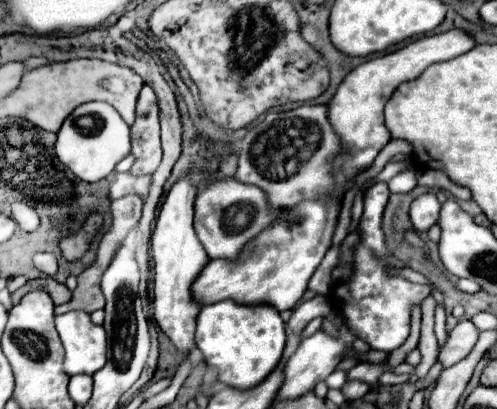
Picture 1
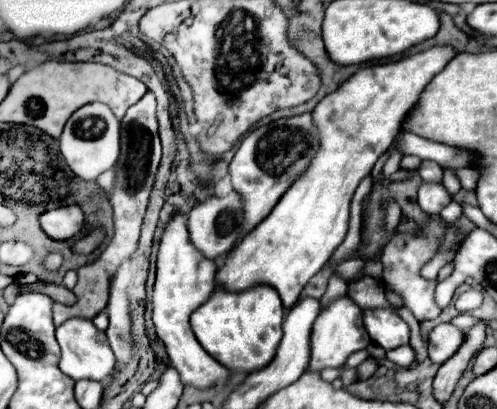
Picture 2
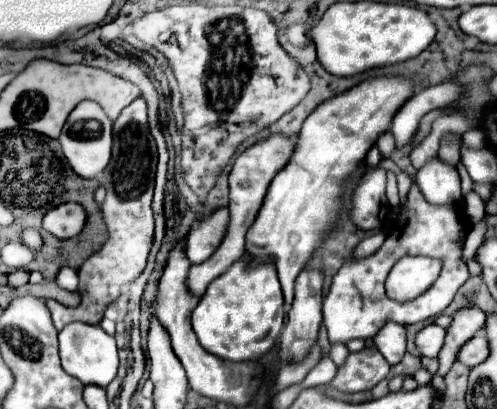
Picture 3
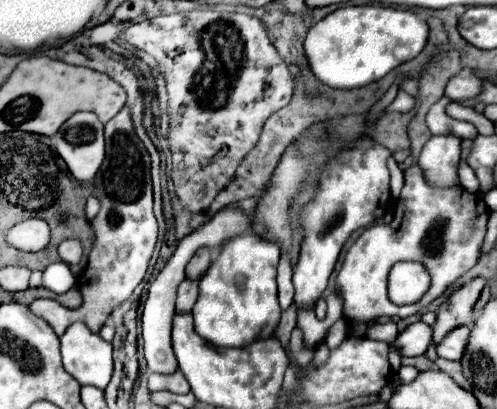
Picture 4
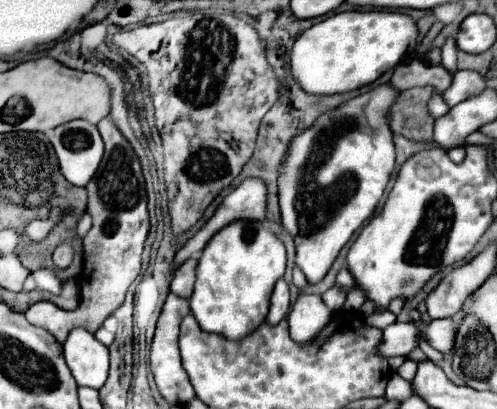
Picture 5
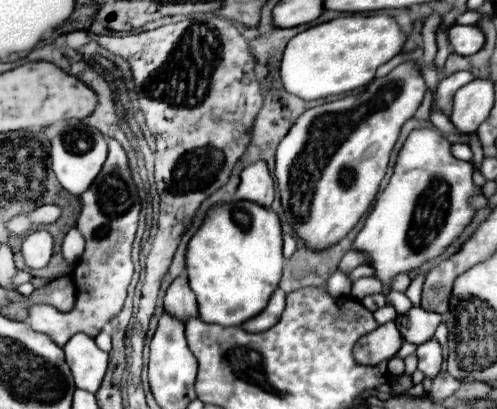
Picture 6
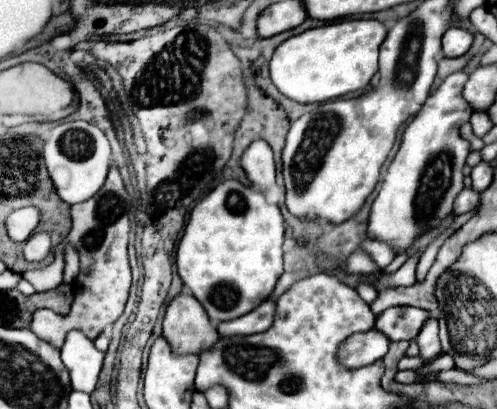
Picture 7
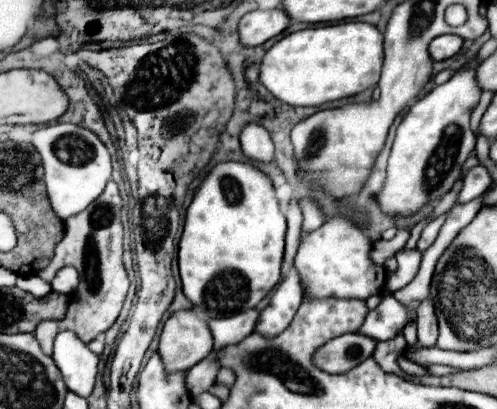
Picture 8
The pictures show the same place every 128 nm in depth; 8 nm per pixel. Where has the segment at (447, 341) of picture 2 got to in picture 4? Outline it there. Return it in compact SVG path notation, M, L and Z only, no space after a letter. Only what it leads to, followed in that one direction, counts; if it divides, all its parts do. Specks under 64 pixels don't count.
M424 322L410 324L402 334L396 336L394 342L402 356L422 356L432 344L432 328Z

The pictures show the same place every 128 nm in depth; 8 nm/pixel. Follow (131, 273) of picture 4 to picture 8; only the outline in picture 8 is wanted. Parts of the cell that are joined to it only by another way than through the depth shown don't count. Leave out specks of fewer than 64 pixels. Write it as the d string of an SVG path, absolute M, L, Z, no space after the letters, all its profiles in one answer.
M110 180L106 190L98 196L98 200L94 200L86 210L66 220L66 234L56 244L54 258L45 269L37 273L37 276L48 283L52 281L61 266L74 266L80 274L80 284L76 288L76 294L72 294L66 316L62 320L42 320L34 330L34 336L38 338L44 354L52 354L54 338L62 330L72 330L84 342L92 342L98 334L106 332L116 322L130 286L122 262L124 230L122 230L120 210L122 210L122 198L118 186L114 180Z

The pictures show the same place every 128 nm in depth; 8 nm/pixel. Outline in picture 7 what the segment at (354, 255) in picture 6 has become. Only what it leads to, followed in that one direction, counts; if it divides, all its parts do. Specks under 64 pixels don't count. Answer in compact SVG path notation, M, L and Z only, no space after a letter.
M366 240L366 244L360 246L360 250L366 250L366 254L372 258L372 262L376 262L376 266L384 268L389 265L395 258L392 248L388 248L386 244L378 242L378 240Z

